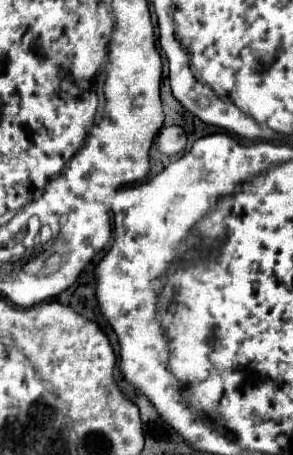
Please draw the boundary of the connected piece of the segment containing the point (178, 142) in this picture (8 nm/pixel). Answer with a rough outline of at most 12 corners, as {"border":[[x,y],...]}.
{"border":[[177,125],[159,131],[155,145],[163,155],[185,149],[185,131]]}

